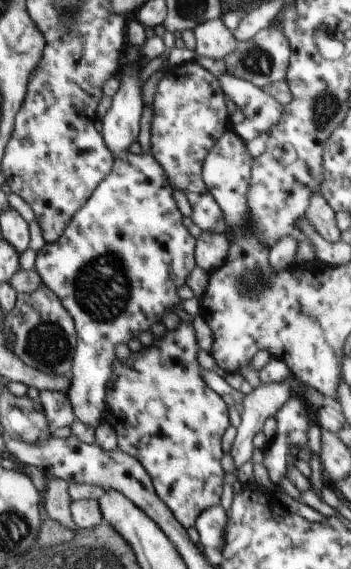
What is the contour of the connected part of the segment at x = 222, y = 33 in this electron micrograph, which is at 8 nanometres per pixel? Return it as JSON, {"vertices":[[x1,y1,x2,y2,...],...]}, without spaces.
{"vertices":[[221,18,209,19,192,28,195,38,195,54,207,58,224,58,235,48,236,40,221,22]]}

